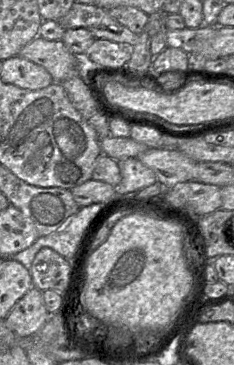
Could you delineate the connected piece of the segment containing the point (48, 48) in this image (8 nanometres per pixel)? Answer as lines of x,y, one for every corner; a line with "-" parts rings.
37,36
20,50
19,56
44,67
55,83
62,83
66,79
82,75
82,59
71,53
61,40
51,41

